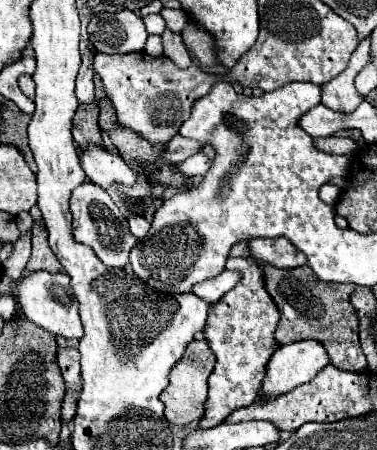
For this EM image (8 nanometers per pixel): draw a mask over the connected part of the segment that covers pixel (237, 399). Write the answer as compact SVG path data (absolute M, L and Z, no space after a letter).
M256 238L248 242L248 248L248 256L228 258L226 268L240 270L242 280L234 292L224 294L224 298L214 304L212 318L208 318L208 326L204 330L204 336L216 354L216 366L208 378L210 390L200 428L214 428L222 424L224 418L228 418L234 410L250 406L252 402L268 400L260 388L266 376L268 360L280 348L280 342L274 336L280 322L280 312L266 292L262 264L276 268L298 268L306 264L306 256L298 252L286 238Z

